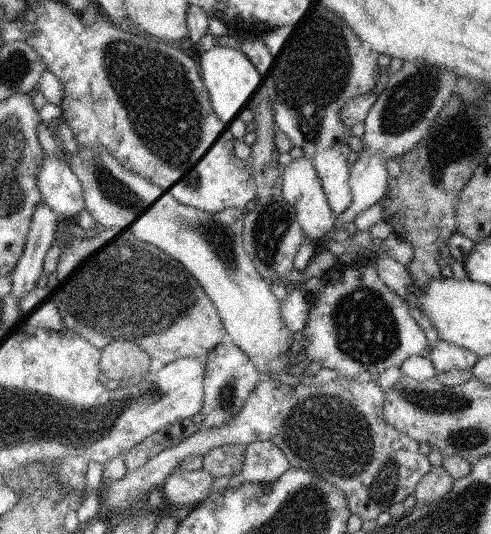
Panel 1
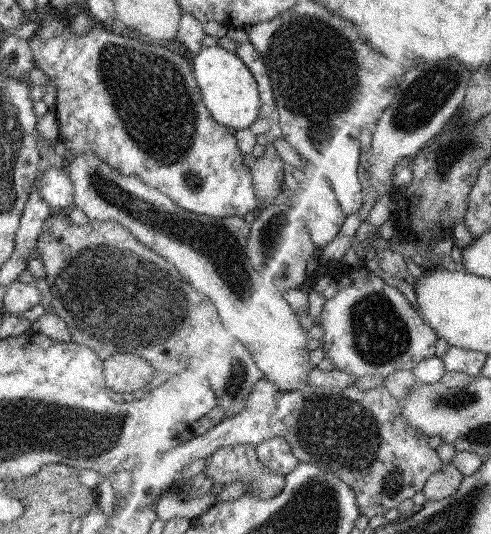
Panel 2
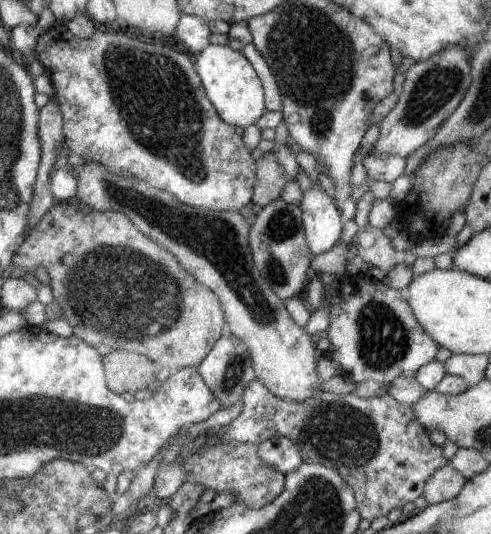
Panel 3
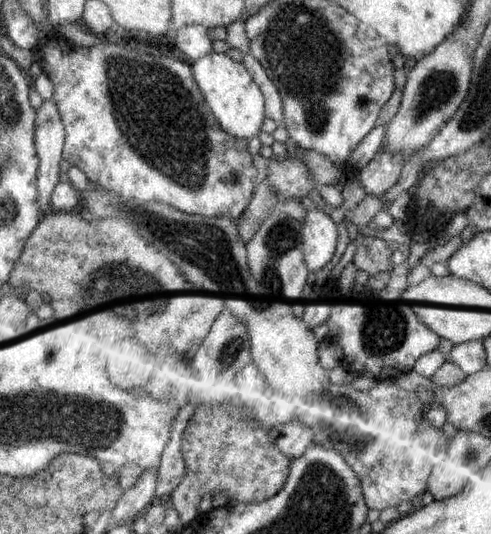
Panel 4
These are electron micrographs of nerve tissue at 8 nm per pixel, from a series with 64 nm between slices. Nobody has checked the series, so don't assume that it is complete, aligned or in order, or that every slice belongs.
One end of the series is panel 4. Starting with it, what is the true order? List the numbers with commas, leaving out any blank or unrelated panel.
4, 3, 2, 1

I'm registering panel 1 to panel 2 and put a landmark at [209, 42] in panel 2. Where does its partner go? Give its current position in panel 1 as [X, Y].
[217, 43]

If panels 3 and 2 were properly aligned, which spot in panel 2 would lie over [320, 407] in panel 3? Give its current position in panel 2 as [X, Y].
[322, 403]

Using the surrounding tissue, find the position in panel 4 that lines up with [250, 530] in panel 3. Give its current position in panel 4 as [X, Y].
[253, 524]

